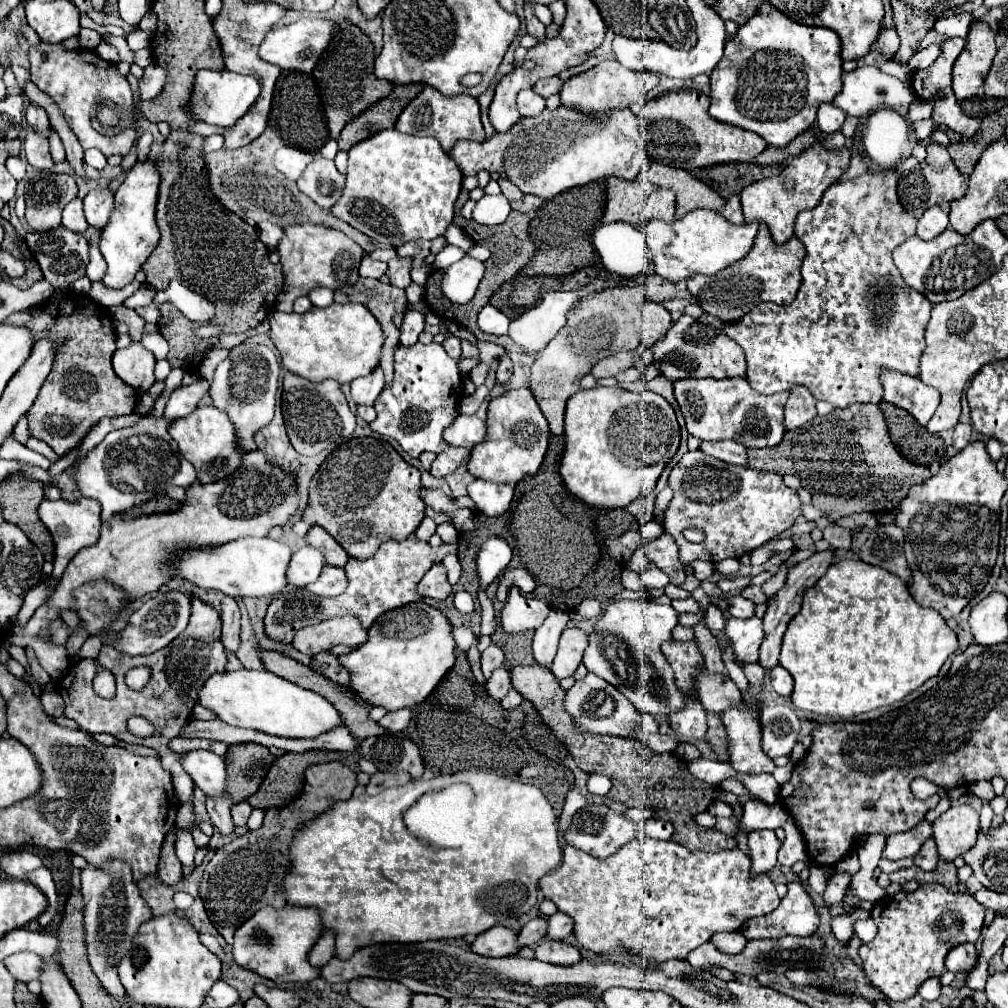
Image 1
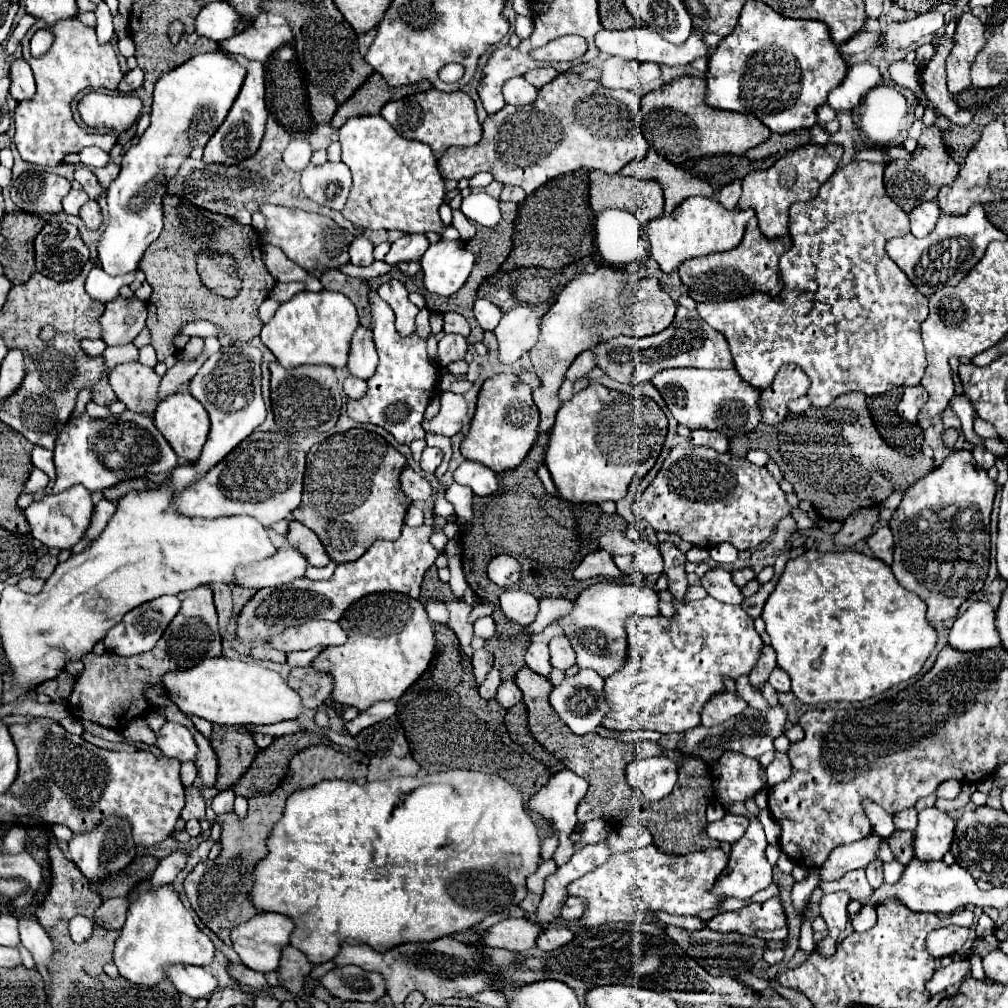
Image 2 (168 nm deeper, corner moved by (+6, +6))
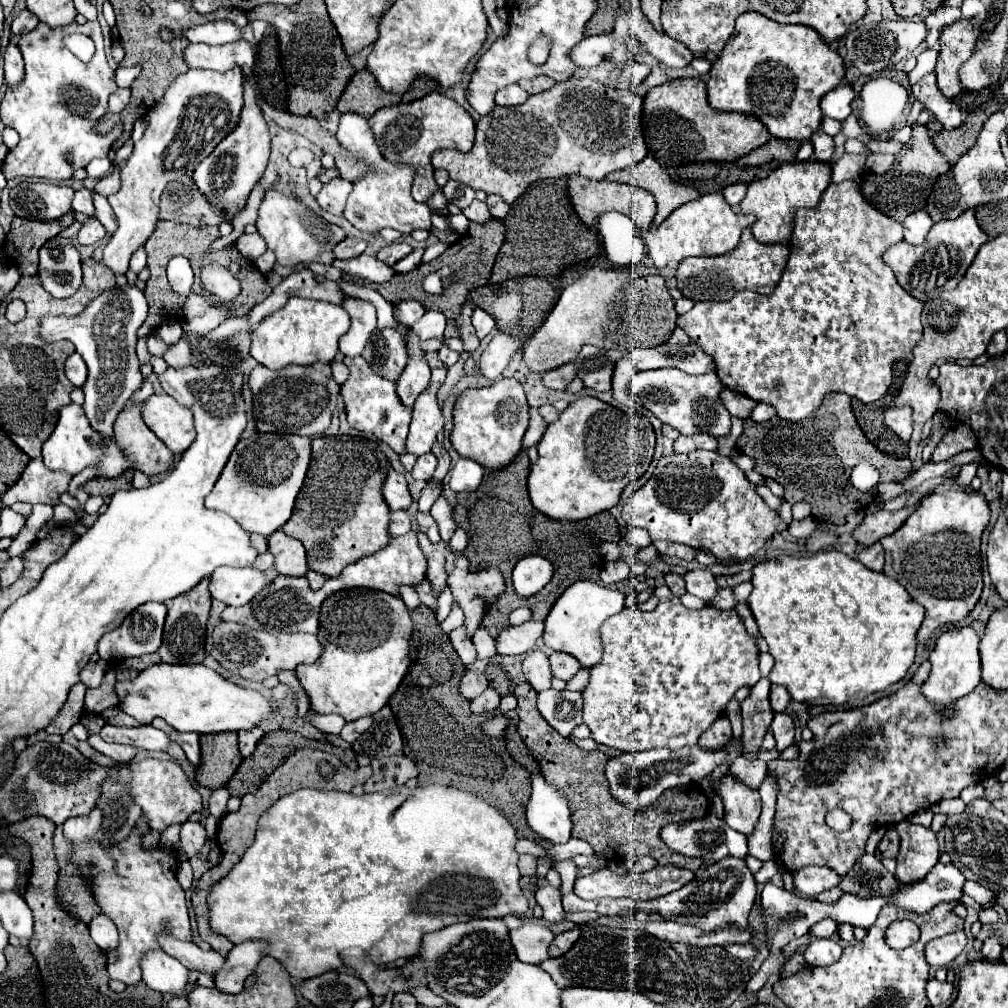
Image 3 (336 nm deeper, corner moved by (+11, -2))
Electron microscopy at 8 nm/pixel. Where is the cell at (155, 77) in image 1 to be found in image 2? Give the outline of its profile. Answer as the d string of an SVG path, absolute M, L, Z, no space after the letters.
M134 68L122 78L118 90L120 92L134 92L134 90L138 90L142 86L142 82L144 82L144 72L140 68Z

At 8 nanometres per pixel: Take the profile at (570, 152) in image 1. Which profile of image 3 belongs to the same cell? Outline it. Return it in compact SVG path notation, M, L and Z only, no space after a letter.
M569 78L567 82L557 82L551 90L529 96L519 106L495 106L487 116L481 116L481 120L477 122L475 144L469 152L437 150L431 156L431 164L433 168L445 168L451 180L463 182L473 190L483 190L485 194L497 194L507 204L511 204L535 180L571 174L579 174L591 180L603 180L615 170L623 170L641 162L649 154L639 126L641 110L643 96L631 90L621 92L589 78Z

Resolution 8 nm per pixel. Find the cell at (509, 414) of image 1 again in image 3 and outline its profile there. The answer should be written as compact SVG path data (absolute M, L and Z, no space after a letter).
M503 378L485 388L469 388L457 394L453 406L451 444L459 456L479 462L483 468L499 470L521 450L521 440L529 424L529 406L523 386L515 378Z

